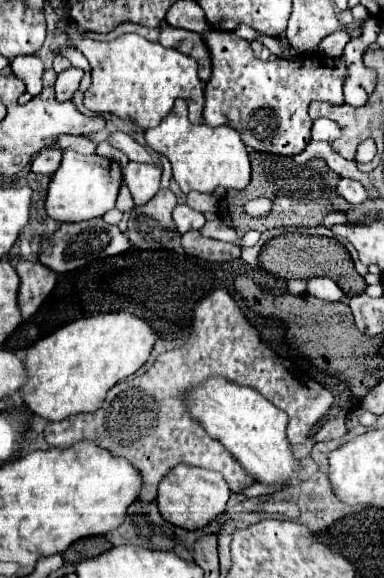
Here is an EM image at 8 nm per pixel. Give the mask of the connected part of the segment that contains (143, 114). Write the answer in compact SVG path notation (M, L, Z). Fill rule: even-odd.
M71 22L65 24L65 34L69 44L81 50L93 68L91 86L85 92L85 106L89 110L111 112L147 130L157 126L171 112L177 98L183 98L189 104L189 120L193 124L203 120L203 82L197 62L191 56L165 48L139 34L123 34L111 42L95 42L81 34Z

